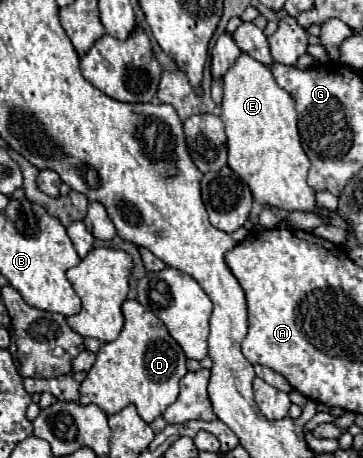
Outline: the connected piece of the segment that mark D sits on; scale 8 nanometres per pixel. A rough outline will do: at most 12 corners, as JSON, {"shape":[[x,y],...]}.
{"shape":[[125,300],[81,404],[129,402],[153,422],[179,396],[185,354],[165,324]]}

